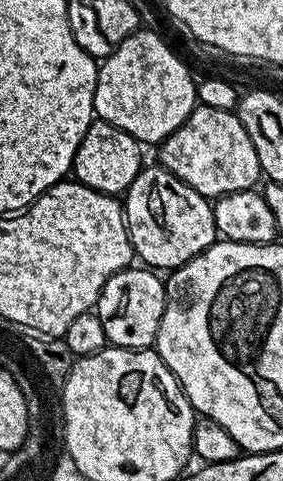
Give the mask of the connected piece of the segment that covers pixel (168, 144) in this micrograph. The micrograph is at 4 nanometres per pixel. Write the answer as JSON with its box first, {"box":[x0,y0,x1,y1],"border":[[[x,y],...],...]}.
{"box":[157,105,261,201],"border":[[[197,105],[187,120],[158,144],[157,151],[158,162],[165,170],[212,201],[229,193],[250,191],[261,179],[257,149],[253,149],[253,141],[249,141],[238,114],[226,107]]]}

